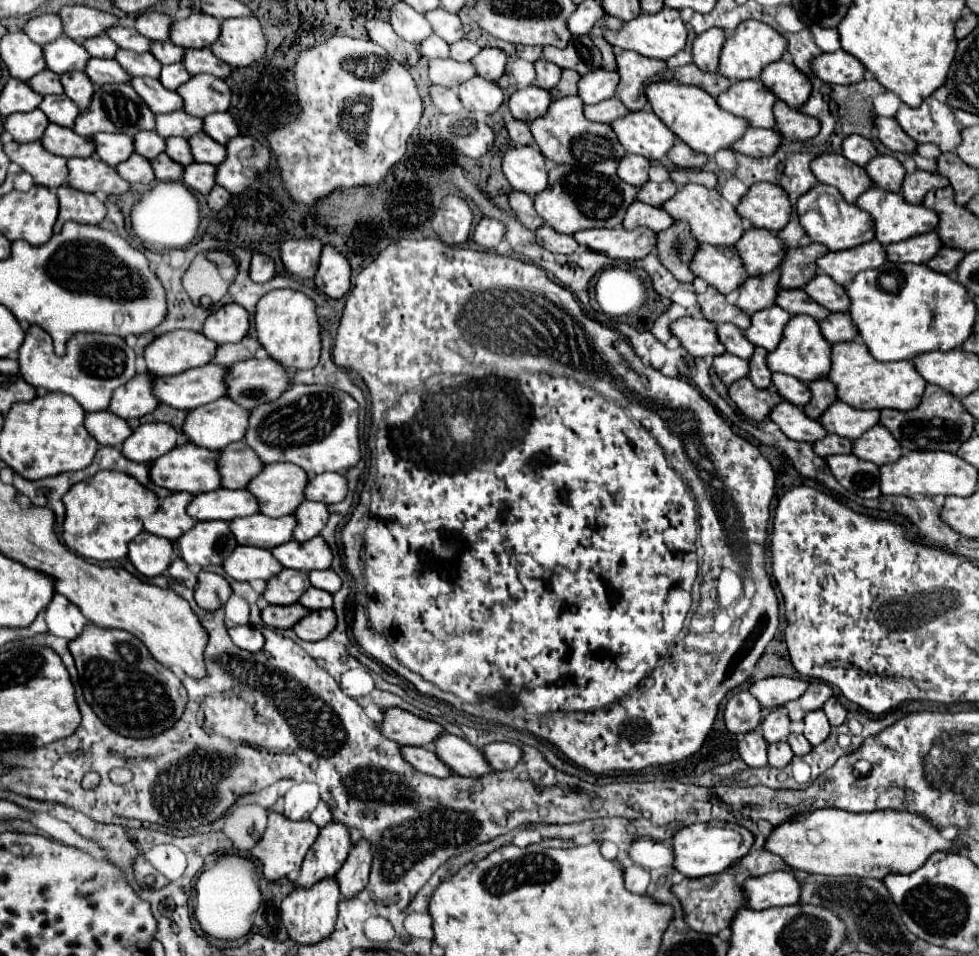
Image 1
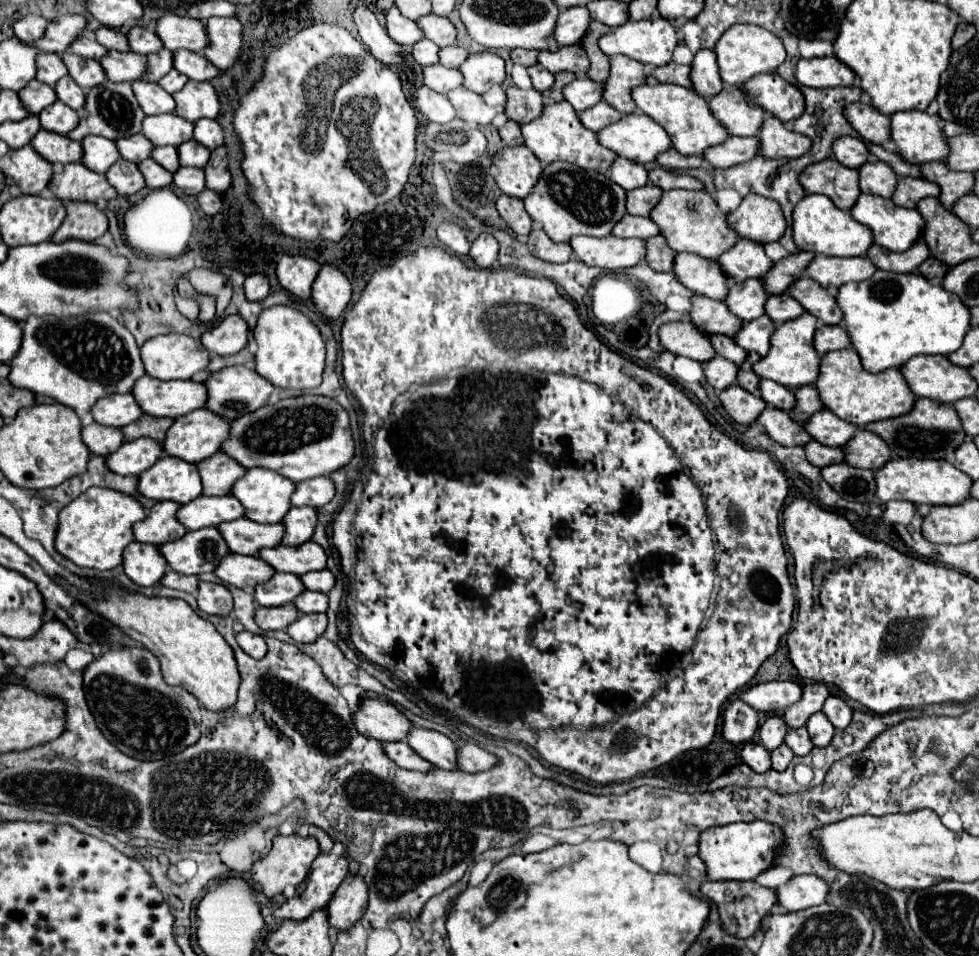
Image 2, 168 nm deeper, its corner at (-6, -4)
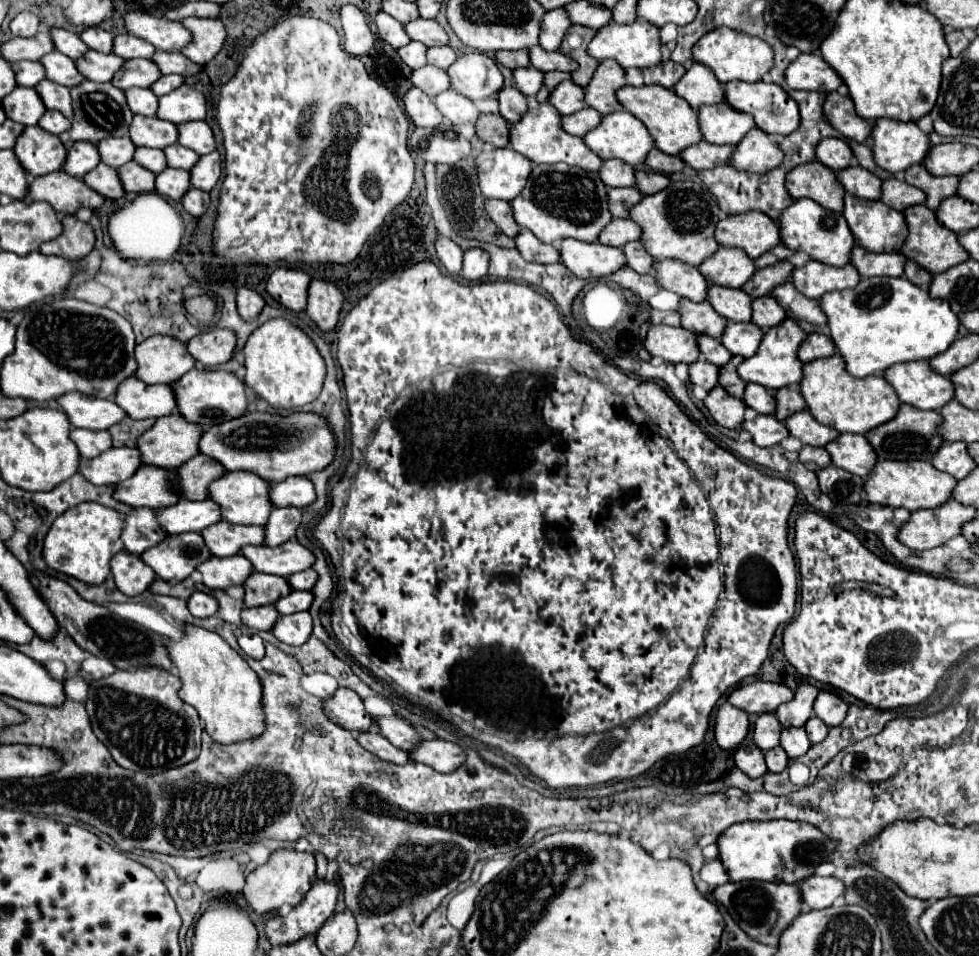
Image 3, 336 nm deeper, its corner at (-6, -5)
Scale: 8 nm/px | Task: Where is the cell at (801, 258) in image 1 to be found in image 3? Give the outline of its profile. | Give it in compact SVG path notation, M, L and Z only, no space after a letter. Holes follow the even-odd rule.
M779 261L771 267L763 267L757 269L755 275L741 287L749 297L765 297L771 293L771 289L775 289L777 285L789 281L793 271L793 265L789 261Z

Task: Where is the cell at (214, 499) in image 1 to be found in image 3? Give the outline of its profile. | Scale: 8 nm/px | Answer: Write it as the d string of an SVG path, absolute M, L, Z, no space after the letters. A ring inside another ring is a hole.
M181 499L173 509L157 511L157 523L165 533L185 533L185 531L203 531L213 525L207 521L221 521L221 513L211 499L189 501Z

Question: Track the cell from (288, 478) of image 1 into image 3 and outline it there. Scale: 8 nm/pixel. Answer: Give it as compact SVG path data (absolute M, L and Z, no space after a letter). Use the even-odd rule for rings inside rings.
M223 473L207 489L209 499L213 499L221 509L221 519L237 525L265 525L273 509L269 501L269 483L253 473Z

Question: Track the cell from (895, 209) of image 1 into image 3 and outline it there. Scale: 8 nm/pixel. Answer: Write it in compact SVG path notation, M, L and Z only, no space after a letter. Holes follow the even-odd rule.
M845 195L843 217L845 217L857 245L861 245L869 253L893 253L903 245L903 241L907 237L907 223L905 223L903 213L889 209L881 201L861 201L859 197Z

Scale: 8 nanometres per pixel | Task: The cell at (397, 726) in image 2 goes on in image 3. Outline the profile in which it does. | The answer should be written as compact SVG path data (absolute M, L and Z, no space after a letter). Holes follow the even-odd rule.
M339 687L331 697L327 697L325 713L329 713L331 721L337 721L337 725L351 733L361 733L373 727L373 717L363 711L363 701L351 689Z

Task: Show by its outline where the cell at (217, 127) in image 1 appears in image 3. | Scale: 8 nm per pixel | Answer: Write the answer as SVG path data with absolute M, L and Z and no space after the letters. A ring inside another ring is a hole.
M191 121L185 125L177 125L177 143L195 151L197 155L207 155L215 151L215 139L211 127L205 121Z

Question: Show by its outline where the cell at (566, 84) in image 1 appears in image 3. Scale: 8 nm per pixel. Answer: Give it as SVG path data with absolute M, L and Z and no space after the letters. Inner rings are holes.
M549 71L549 73L545 73L543 83L549 87L549 91L553 91L555 85L559 85L565 79L571 79L571 75L569 73L563 73L563 71Z

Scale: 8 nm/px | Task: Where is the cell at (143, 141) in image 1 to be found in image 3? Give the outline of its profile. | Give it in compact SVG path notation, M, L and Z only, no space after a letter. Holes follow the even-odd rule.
M107 137L105 141L97 143L99 157L105 165L111 165L113 169L119 169L127 161L133 159L135 145L129 137Z

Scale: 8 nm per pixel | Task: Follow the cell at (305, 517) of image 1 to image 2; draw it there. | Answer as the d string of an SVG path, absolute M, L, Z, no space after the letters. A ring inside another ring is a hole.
M311 506L291 508L283 518L285 524L285 540L283 542L309 542L315 534L317 526L317 510Z

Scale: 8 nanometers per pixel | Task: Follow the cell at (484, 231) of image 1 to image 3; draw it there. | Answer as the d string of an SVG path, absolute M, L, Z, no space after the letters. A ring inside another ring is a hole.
M469 249L465 251L463 257L461 277L465 281L479 281L487 275L487 267L489 267L489 253L483 249Z

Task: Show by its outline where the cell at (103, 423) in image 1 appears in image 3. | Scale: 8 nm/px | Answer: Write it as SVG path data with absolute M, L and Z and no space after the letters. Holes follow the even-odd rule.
M71 429L71 441L77 445L81 457L93 459L111 447L109 431L87 431L87 429Z

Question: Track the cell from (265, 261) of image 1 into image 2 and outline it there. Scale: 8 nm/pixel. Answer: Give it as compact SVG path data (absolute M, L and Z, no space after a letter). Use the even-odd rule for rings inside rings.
M251 274L245 280L245 296L247 300L261 300L269 294L269 280L263 274Z

